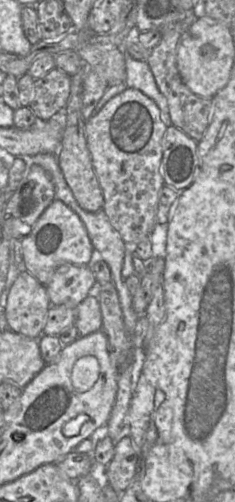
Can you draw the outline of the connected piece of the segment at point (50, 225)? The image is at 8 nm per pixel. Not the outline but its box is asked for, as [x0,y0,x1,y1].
[21,199,95,285]

